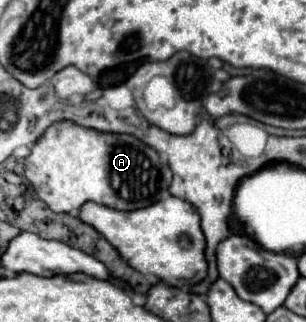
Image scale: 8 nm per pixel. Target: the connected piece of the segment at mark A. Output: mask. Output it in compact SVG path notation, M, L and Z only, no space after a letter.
M62 120L46 128L46 132L34 142L30 154L26 156L24 174L34 186L38 198L44 200L52 212L72 212L88 200L116 210L136 210L168 198L168 186L172 182L172 170L168 168L168 164L154 148L148 148L136 136L98 132L72 120Z

